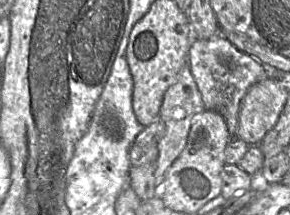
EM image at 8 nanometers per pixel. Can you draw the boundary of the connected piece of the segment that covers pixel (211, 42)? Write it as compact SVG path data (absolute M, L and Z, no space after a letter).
M221 34L209 39L193 38L189 50L189 65L202 95L205 110L221 114L226 121L230 140L235 138L241 100L253 84L268 77L266 67L252 56L238 50Z

